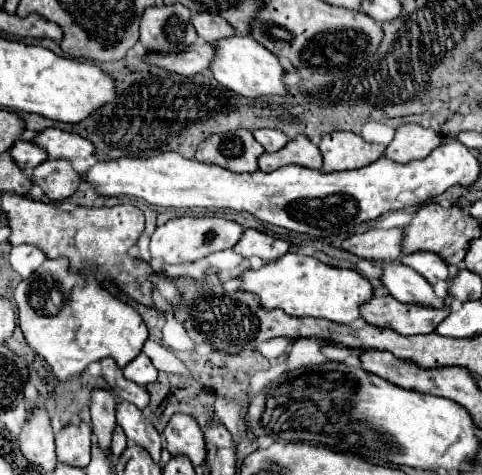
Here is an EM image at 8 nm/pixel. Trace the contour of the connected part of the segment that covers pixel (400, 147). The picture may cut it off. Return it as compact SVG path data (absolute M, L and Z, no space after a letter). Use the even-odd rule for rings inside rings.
M406 123L396 129L392 143L386 147L384 157L408 163L412 159L424 159L430 151L440 145L440 135L432 129L424 129L416 123Z

